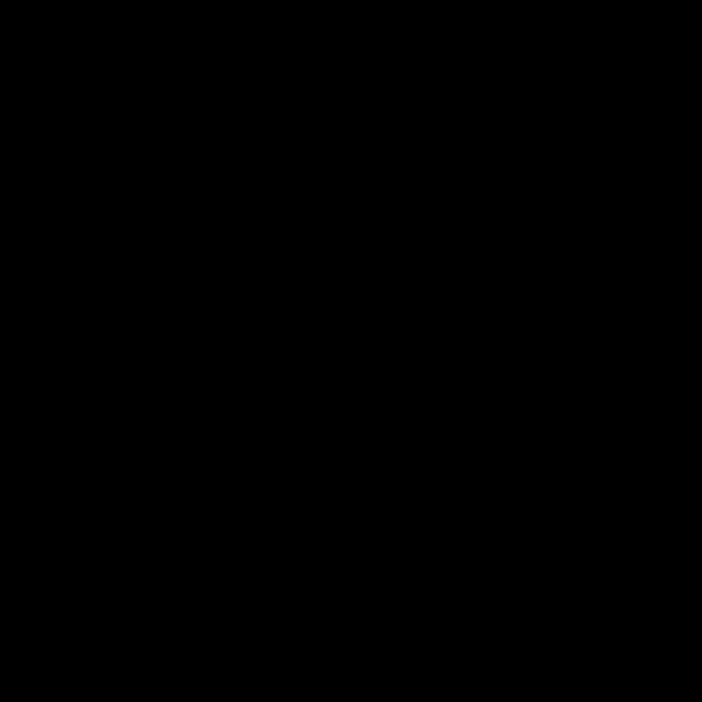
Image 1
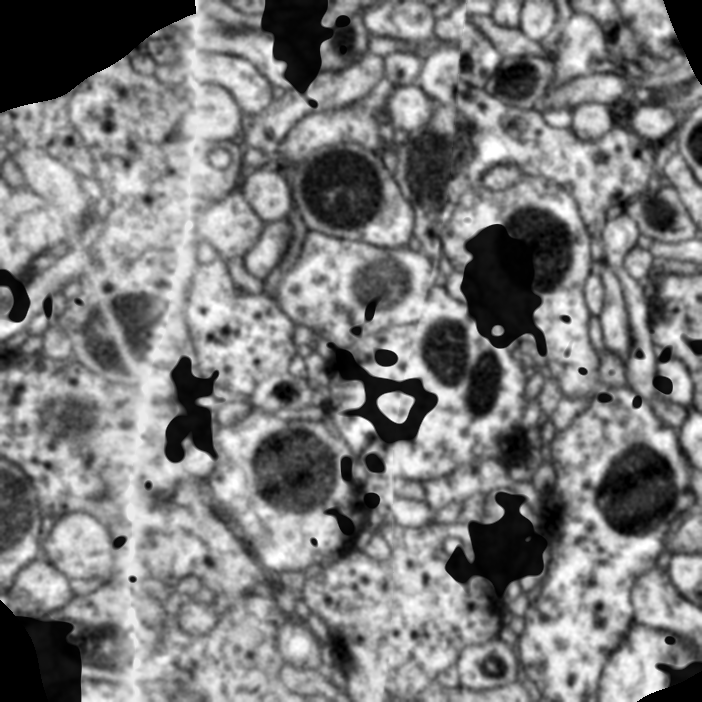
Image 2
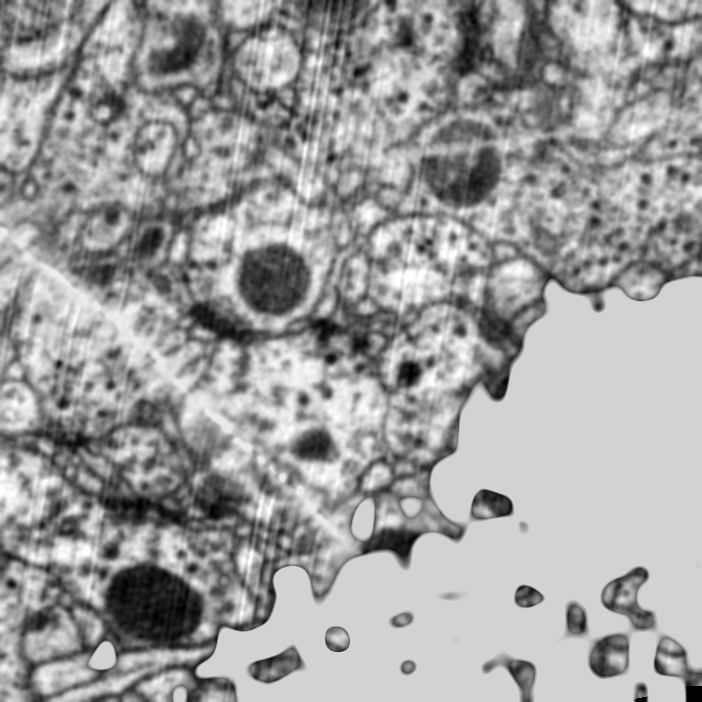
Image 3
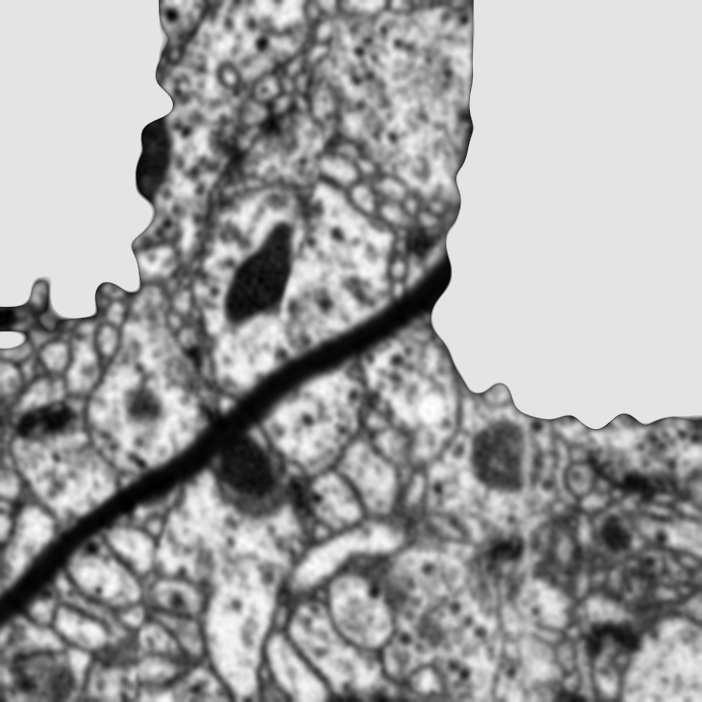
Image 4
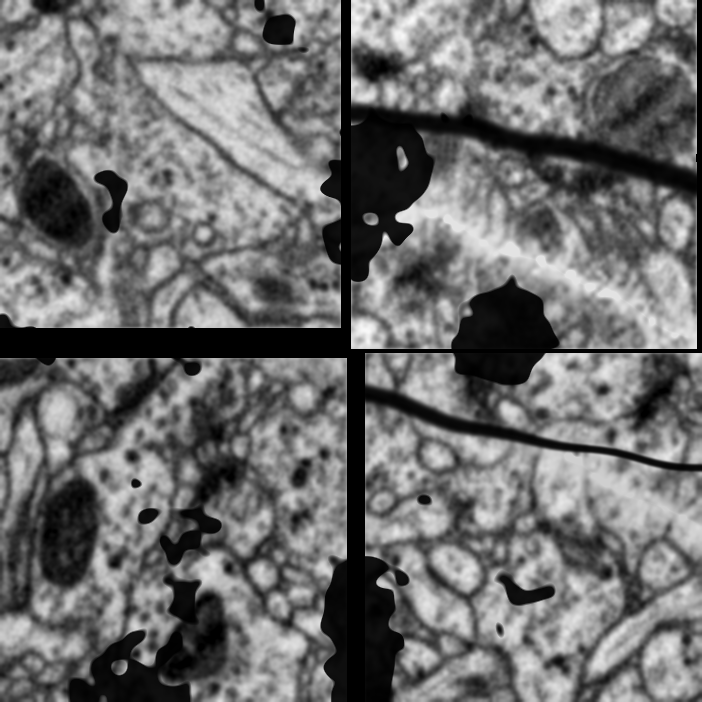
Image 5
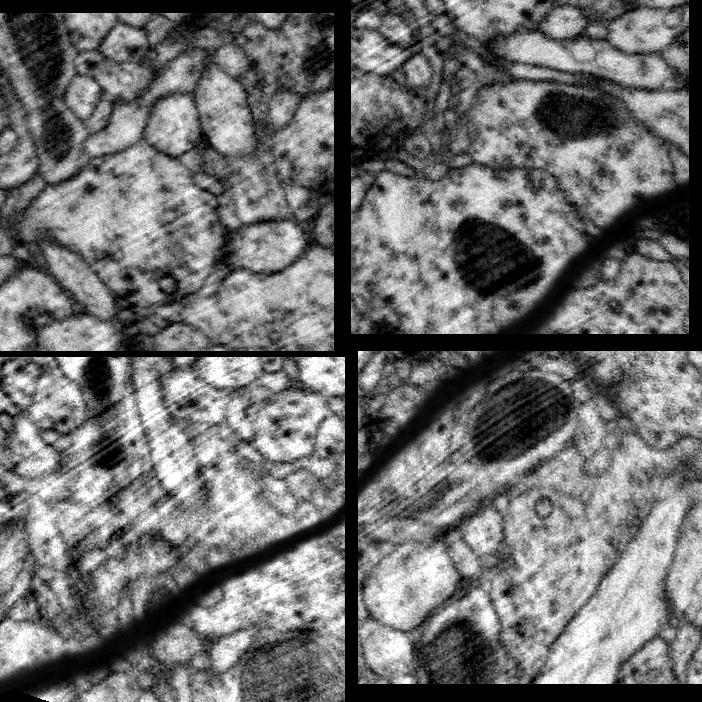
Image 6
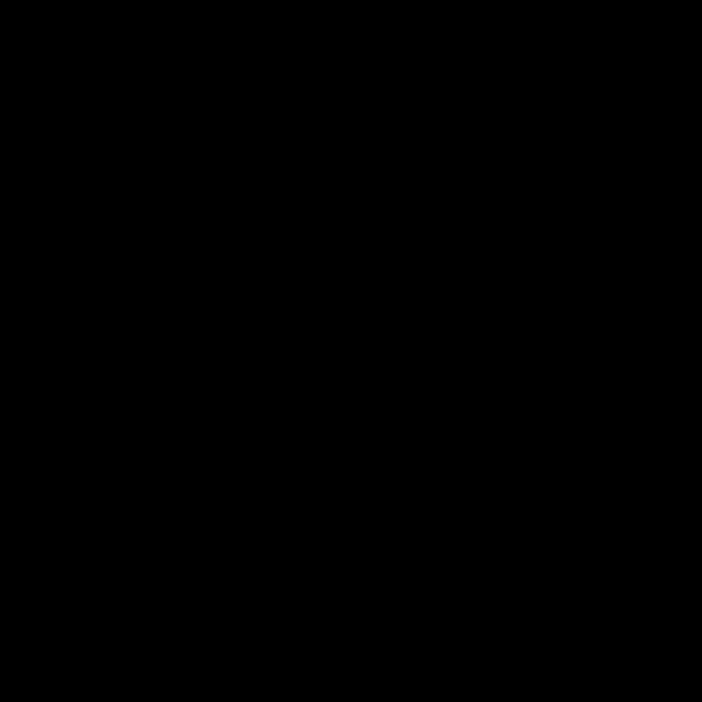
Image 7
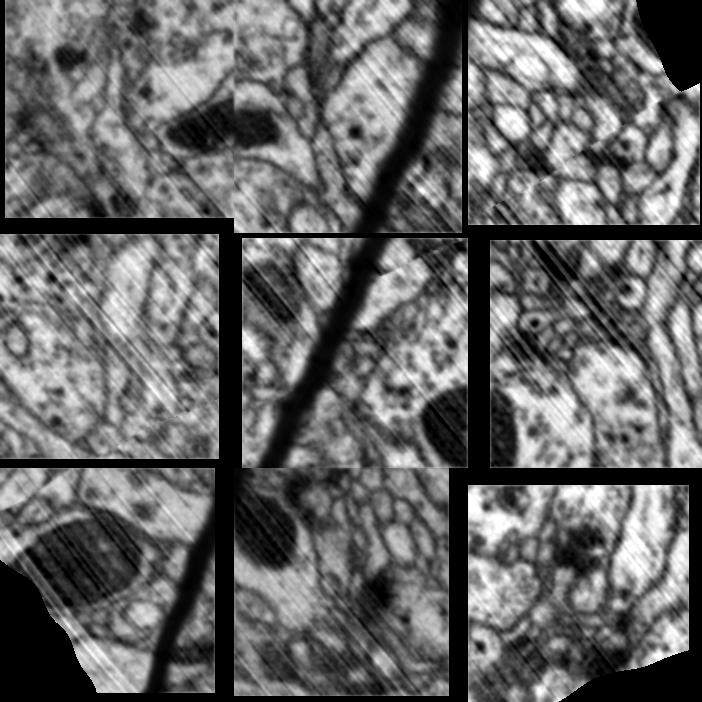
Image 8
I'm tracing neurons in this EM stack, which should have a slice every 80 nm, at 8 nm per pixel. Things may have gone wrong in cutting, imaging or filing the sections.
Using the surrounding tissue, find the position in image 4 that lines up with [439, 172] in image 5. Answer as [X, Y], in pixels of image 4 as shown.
[505, 472]

